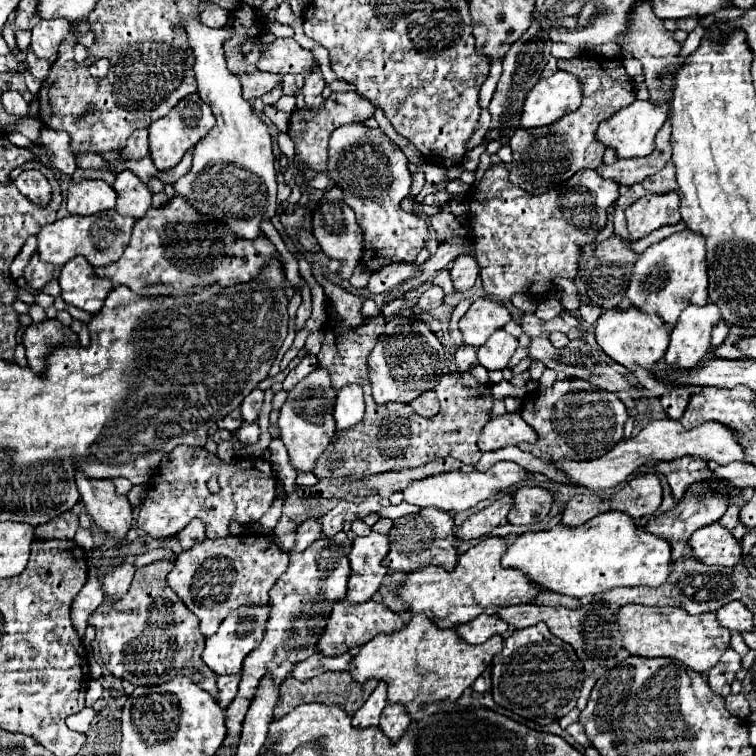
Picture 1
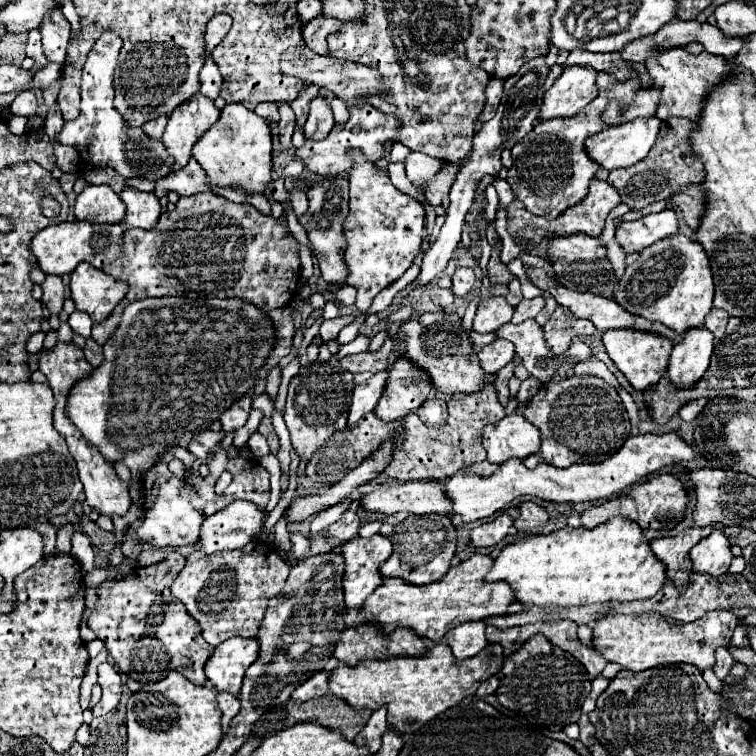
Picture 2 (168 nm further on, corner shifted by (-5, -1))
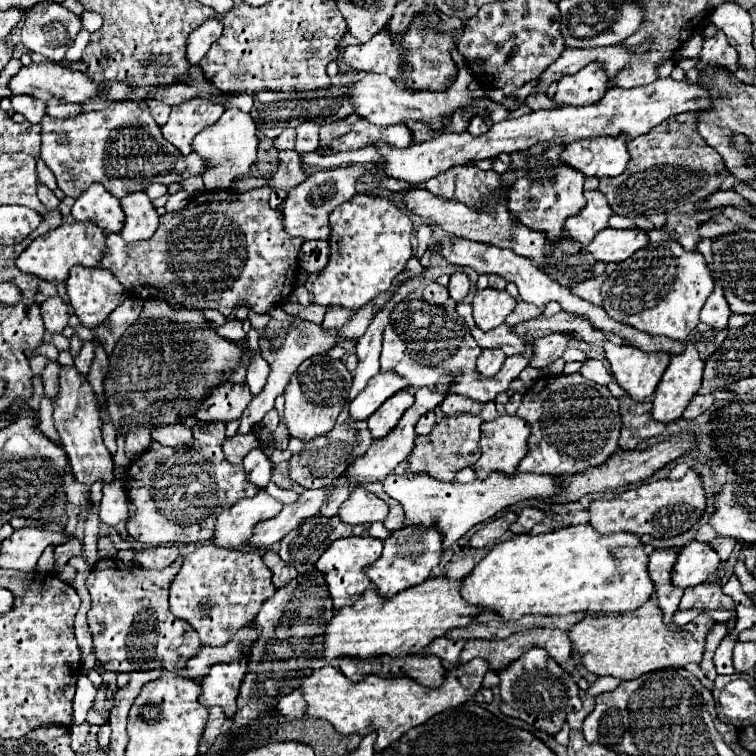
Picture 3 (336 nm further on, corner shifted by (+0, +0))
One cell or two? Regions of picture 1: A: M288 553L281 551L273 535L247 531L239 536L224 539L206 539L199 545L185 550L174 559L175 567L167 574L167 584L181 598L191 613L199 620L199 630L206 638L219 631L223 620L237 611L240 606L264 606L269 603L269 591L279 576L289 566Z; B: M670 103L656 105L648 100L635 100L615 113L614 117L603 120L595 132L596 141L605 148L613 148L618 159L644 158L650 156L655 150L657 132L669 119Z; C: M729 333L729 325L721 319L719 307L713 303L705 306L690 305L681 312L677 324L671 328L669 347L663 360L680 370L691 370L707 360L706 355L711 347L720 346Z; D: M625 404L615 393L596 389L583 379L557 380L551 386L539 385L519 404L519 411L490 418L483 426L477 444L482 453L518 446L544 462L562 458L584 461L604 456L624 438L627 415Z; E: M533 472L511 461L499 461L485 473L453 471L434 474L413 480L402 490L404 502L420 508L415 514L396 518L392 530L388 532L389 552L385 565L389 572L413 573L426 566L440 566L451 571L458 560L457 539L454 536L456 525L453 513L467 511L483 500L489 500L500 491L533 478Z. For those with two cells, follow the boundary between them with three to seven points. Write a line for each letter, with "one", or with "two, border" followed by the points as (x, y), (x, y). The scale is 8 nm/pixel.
A: one
B: one
C: two, border (721, 320), (711, 330), (712, 346)
D: two, border (519, 411), (520, 416), (534, 431), (537, 439), (533, 443), (526, 442), (517, 445)
E: two, border (420, 508), (431, 506), (452, 514)

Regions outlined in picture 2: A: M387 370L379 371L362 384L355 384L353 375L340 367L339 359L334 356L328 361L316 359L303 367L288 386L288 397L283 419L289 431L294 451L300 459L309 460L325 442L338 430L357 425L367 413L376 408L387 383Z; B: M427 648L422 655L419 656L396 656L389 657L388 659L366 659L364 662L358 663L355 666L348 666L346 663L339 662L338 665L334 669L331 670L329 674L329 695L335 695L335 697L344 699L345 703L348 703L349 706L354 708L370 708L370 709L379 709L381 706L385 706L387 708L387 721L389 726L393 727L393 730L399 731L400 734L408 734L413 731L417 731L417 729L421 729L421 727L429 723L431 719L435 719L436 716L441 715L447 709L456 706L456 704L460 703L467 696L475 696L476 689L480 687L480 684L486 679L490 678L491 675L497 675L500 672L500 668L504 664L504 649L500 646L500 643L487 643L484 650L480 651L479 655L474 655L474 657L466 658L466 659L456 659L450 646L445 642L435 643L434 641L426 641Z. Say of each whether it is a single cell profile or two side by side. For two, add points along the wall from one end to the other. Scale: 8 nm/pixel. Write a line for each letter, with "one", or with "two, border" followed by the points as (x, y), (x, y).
A: two, border (355, 384), (348, 407), (347, 425)
B: one

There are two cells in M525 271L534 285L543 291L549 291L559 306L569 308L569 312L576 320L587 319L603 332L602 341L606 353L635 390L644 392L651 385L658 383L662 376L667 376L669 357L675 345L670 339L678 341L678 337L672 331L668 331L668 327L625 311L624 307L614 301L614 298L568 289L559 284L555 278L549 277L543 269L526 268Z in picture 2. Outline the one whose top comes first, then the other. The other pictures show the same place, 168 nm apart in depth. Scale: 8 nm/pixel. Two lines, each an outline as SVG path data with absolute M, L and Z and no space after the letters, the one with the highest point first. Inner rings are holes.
M526 268L525 271L528 275L527 277L534 285L543 291L549 291L549 293L552 294L552 298L557 301L559 306L563 306L565 309L569 308L569 312L575 316L576 320L580 318L587 319L594 323L599 331L604 332L607 330L629 328L629 330L653 332L668 337L669 339L674 339L674 341L678 341L678 337L676 337L672 331L668 331L668 327L665 327L662 323L652 322L646 318L641 318L640 315L633 315L633 313L625 311L624 307L621 307L620 304L614 301L614 298L610 299L601 295L594 295L593 293L568 289L568 287L559 284L555 278L549 277L543 269Z
M622 328L604 331L602 341L610 359L635 390L644 392L651 385L658 383L662 376L667 376L669 357L675 345L668 337L653 332Z

